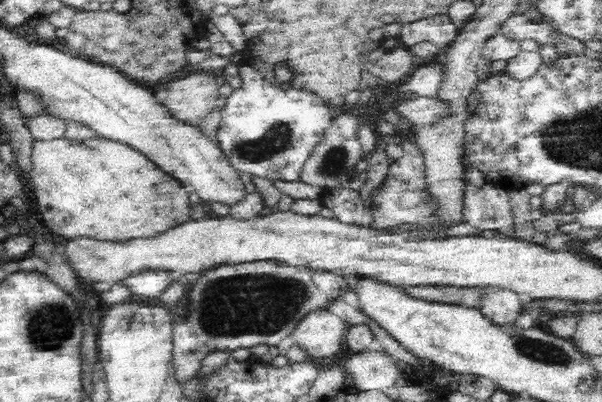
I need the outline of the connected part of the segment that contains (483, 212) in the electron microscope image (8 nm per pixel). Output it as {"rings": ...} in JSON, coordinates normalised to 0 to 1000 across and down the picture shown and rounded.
{"rings":[[[774,448],[774,488],[771,488],[771,545],[769,552],[777,552],[781,562],[794,567],[797,575],[804,572],[826,572],[831,590],[855,592],[855,562],[849,507],[846,500],[844,475],[822,465],[814,455],[804,463],[784,463],[776,458]]]}

